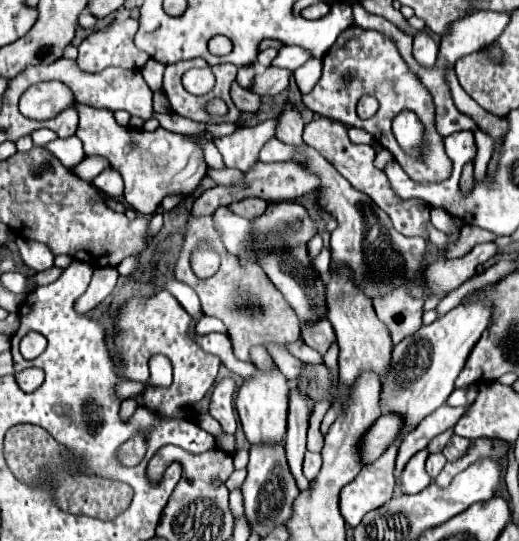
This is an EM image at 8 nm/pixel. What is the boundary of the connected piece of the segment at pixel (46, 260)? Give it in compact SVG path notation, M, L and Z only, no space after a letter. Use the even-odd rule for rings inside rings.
M20 236L16 238L16 244L18 244L18 250L20 250L24 264L30 266L32 270L42 272L42 270L54 266L55 256L46 244L38 244L34 240L26 240L26 238L20 238Z

